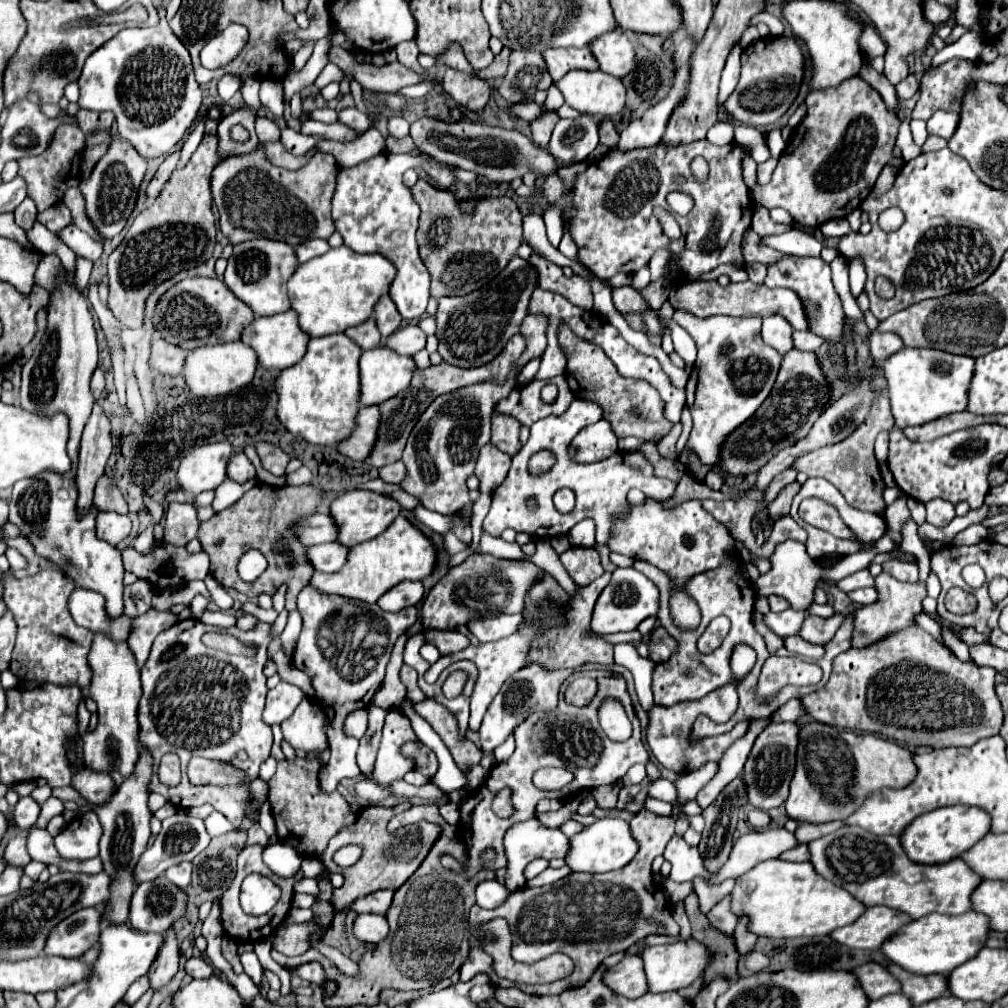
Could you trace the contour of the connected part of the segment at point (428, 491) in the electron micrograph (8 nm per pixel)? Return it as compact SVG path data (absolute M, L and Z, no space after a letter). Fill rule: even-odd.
M526 315L522 321L520 335L526 339L526 349L520 355L520 359L512 365L506 381L502 385L496 383L474 383L462 389L456 389L452 393L436 397L436 401L420 415L418 423L414 425L408 445L404 449L404 465L406 465L406 479L400 483L400 487L414 495L422 507L452 515L464 505L470 503L466 477L474 473L474 465L478 459L480 449L490 441L490 419L494 405L508 397L510 391L516 387L516 373L522 369L528 361L540 357L546 349L546 319L542 315Z

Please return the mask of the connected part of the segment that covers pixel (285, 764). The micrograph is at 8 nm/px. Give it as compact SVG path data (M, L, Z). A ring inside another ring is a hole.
M294 757L292 761L284 759L284 761L278 761L278 771L268 781L270 807L276 821L278 841L284 845L292 845L304 857L318 857L318 859L322 859L328 839L334 833L338 833L338 829L344 823L356 821L356 815L352 813L350 805L338 791L324 793L320 789L320 783L318 783L320 769L322 769L322 761L316 757L314 759Z

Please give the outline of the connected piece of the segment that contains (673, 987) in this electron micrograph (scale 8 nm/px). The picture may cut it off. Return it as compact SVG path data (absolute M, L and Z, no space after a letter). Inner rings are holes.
M694 939L672 943L672 945L654 945L646 947L642 953L644 973L648 981L650 993L664 993L664 991L678 991L682 987L688 987L700 973L704 973L706 965L710 963L710 953Z

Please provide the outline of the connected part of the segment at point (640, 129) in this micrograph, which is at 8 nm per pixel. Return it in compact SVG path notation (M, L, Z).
M684 65L676 71L670 93L660 103L656 103L654 107L644 111L642 117L630 121L622 129L620 141L616 143L616 147L630 151L630 149L638 149L638 147L654 147L656 143L660 143L660 139L666 131L666 125L668 125L670 113L674 113L674 109L686 99L688 81L690 81L690 65Z

